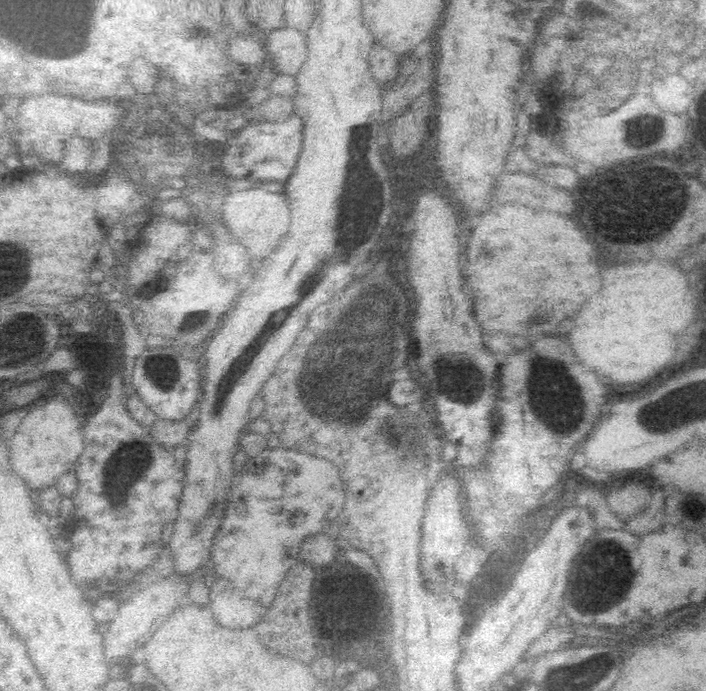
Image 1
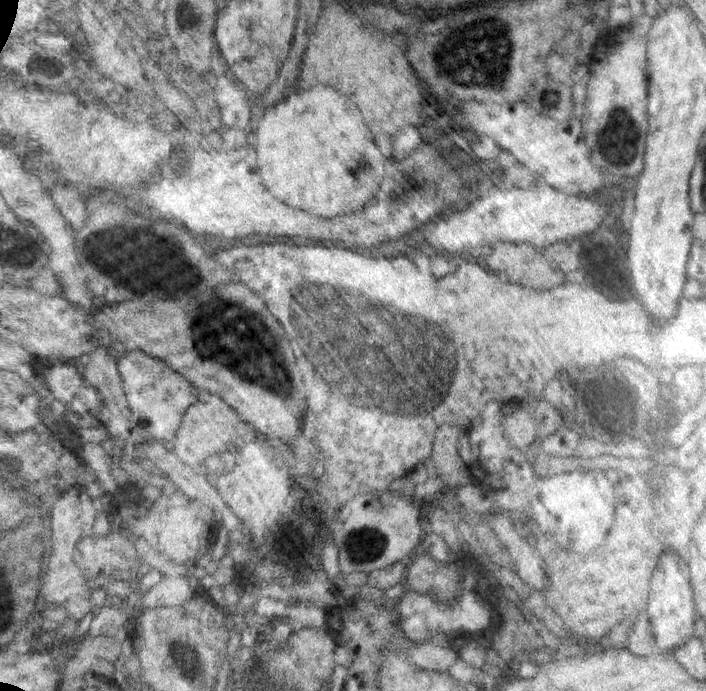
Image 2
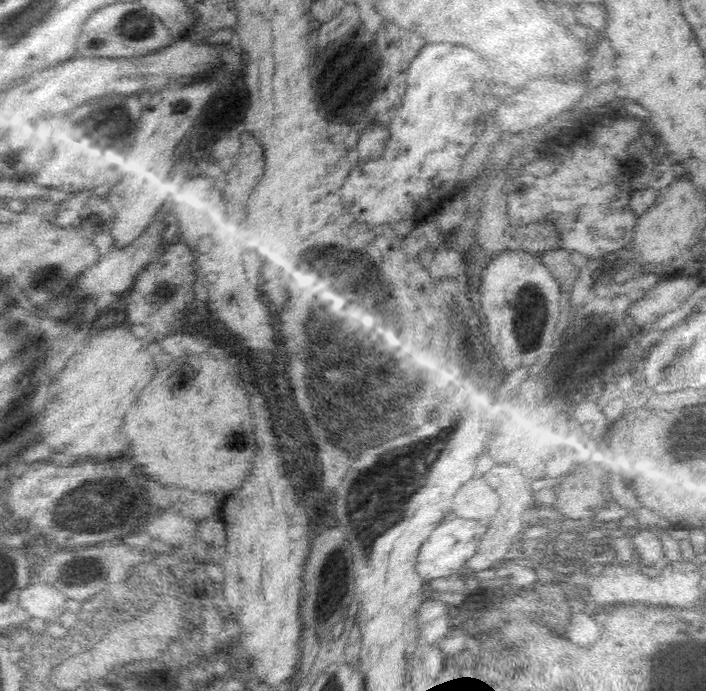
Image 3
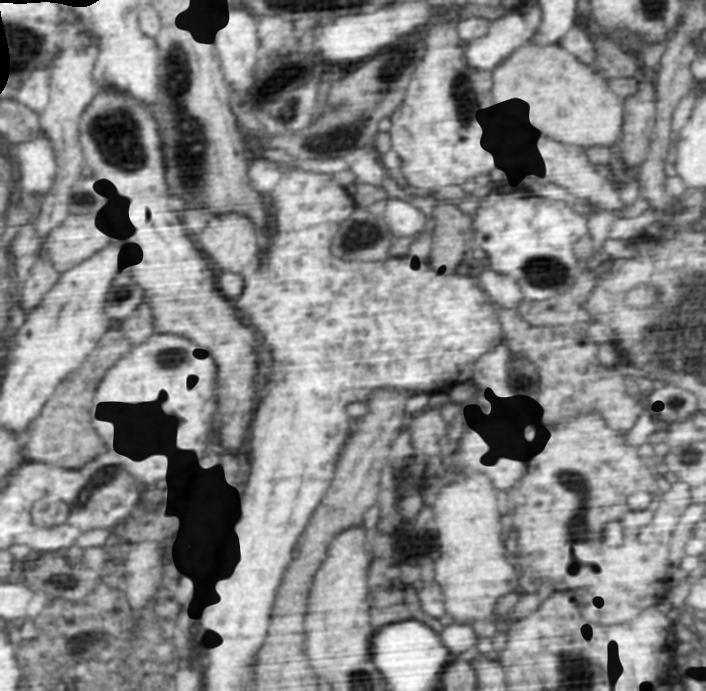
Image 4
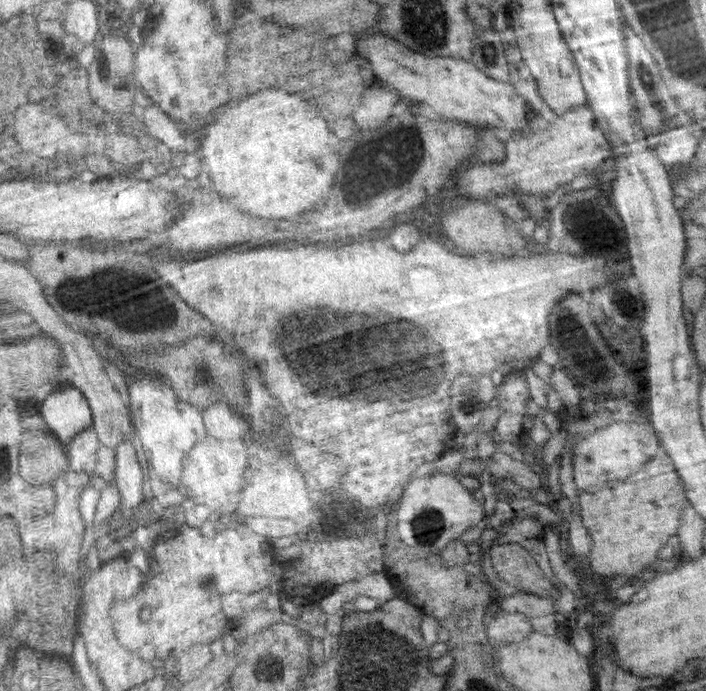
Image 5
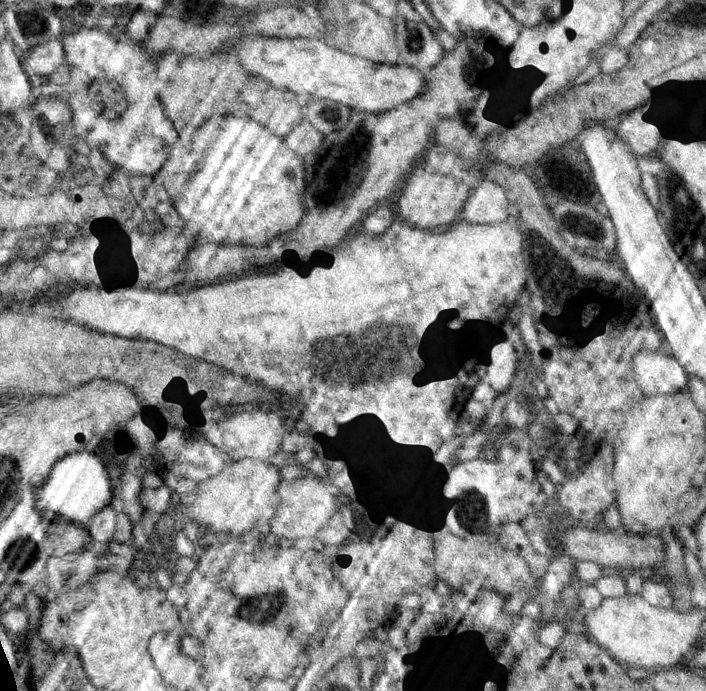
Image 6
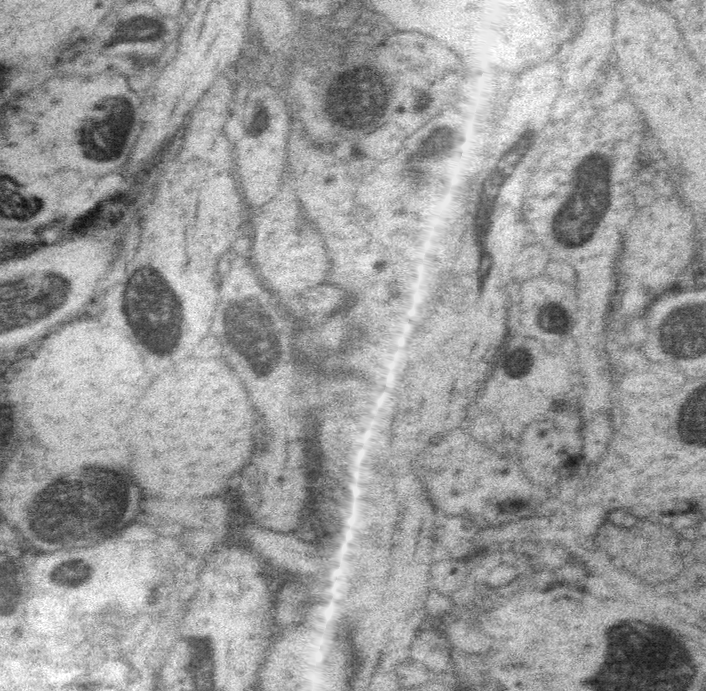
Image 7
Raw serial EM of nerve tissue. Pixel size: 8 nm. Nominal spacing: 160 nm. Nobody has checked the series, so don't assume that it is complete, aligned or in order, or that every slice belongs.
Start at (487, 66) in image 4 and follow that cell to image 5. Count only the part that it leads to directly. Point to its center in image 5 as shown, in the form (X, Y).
(614, 452)

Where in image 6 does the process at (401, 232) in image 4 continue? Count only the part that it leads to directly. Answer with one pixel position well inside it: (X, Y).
(502, 364)

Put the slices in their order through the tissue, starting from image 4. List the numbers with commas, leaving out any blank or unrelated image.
4, 6, 5, 2, 3, 1, 7

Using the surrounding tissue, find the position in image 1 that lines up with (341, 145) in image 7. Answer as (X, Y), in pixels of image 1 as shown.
(360, 552)

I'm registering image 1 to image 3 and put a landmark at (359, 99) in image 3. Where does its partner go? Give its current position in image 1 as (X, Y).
(333, 584)

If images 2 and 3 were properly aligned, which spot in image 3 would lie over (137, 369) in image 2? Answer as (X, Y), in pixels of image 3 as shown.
(421, 560)

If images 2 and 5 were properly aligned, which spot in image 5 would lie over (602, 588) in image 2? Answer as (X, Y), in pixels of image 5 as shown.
(647, 516)

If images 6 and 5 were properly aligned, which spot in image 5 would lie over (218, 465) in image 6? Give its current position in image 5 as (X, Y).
(193, 433)

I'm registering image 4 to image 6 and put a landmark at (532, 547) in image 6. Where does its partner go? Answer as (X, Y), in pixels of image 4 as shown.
(597, 230)

